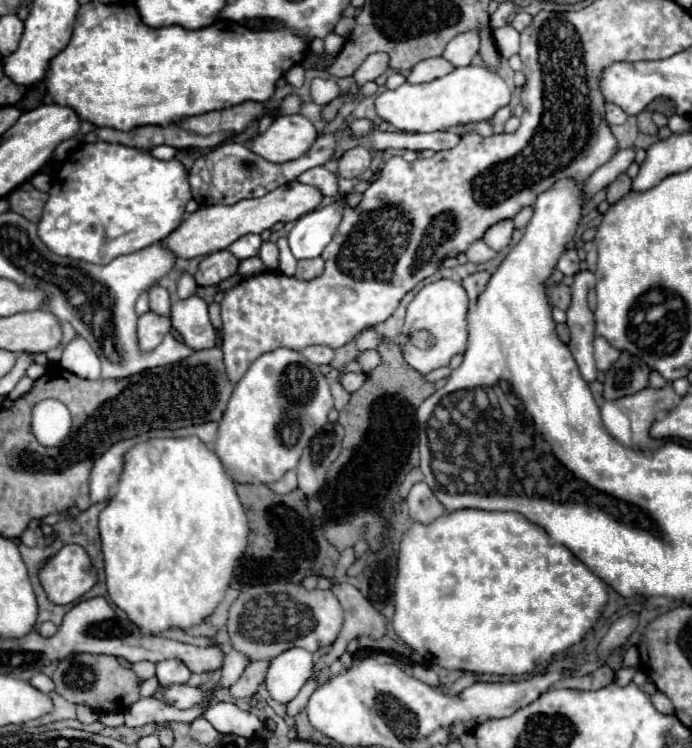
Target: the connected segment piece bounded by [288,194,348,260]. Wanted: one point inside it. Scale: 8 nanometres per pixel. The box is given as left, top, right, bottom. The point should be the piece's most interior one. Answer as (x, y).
(313, 232)

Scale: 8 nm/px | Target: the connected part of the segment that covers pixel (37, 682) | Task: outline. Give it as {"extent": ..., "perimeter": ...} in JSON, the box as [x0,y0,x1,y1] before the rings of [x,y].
{"extent":[32,674,54,694],"perimeter":[[[36,674],[36,676],[32,678],[32,686],[38,688],[40,692],[46,692],[46,694],[54,690],[54,682],[52,682],[52,678],[46,676],[46,674]]]}

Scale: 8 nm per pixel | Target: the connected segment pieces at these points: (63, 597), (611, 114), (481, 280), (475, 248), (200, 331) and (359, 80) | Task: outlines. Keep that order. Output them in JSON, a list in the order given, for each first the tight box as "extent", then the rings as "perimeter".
[{"extent":[40,544,96,604],"perimeter":[[[70,544],[46,562],[40,570],[40,582],[52,602],[70,604],[96,584],[96,570],[90,568],[84,548]]]},{"extent":[606,104,628,124],"perimeter":[[[606,104],[606,122],[608,124],[624,124],[628,120],[628,114],[616,106],[616,104]]]},{"extent":[462,270,490,302],"perimeter":[[[486,270],[470,274],[470,276],[466,276],[462,280],[462,286],[466,288],[470,302],[474,302],[480,296],[480,290],[484,290],[484,286],[488,284],[488,280],[490,280],[490,272],[486,272]]]},{"extent":[466,240,496,264],"perimeter":[[[476,240],[476,242],[470,244],[470,248],[466,250],[466,256],[468,256],[470,262],[474,262],[474,264],[482,264],[482,262],[492,260],[492,258],[496,256],[496,252],[494,252],[490,246],[486,246],[482,240]]]},{"extent":[172,296,216,350],"perimeter":[[[198,296],[172,304],[172,326],[194,350],[216,346],[216,330],[208,320],[208,304]]]},{"extent":[354,52,390,86],"perimeter":[[[374,52],[374,54],[370,54],[364,60],[364,64],[358,68],[358,72],[354,74],[354,82],[358,86],[362,86],[364,82],[376,80],[380,74],[384,74],[390,68],[388,62],[390,62],[390,56],[386,52]]]}]

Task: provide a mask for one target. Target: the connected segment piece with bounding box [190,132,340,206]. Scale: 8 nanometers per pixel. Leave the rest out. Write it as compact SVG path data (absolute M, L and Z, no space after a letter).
M338 132L332 134L332 136L318 136L316 142L312 144L312 148L304 156L300 156L296 160L282 162L282 164L268 162L242 144L224 142L224 144L212 148L210 152L206 152L206 154L202 154L194 160L194 166L190 168L192 196L200 206L236 204L244 198L260 198L260 196L264 196L264 194L268 194L270 190L276 188L276 178L278 178L278 186L282 186L282 184L296 180L302 172L328 162L332 152L334 152L338 136L340 136Z

